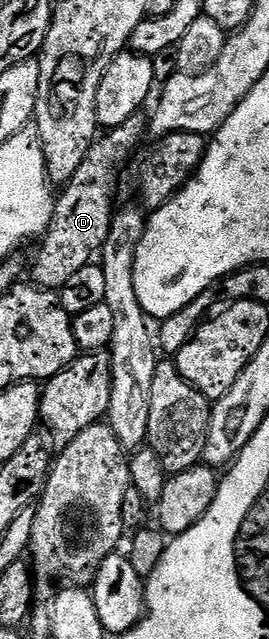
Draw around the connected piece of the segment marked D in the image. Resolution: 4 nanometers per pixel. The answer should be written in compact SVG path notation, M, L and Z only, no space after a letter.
M147 111L135 112L122 126L107 129L92 145L82 166L74 170L74 178L63 185L64 192L55 197L52 221L39 241L40 253L32 264L31 283L49 290L59 290L82 266L93 263L104 247L106 234L110 234L110 222L114 215L112 195L116 192L116 175L120 167L132 156L132 151L150 132L150 116Z

